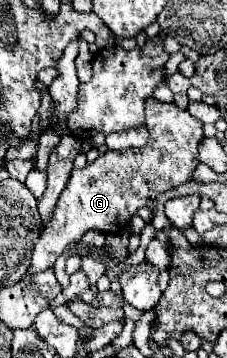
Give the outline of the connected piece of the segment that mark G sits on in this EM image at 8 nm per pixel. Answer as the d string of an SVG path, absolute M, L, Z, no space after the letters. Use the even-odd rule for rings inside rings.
M148 97L146 125L150 139L144 147L106 151L86 167L72 169L70 181L58 199L54 215L42 229L40 241L34 247L30 273L52 269L54 261L66 251L66 247L80 241L88 229L98 229L102 233L122 231L146 199L156 199L160 193L190 181L198 163L198 143L204 139L202 123L190 117L188 111L180 111L174 103L160 103L154 97Z

